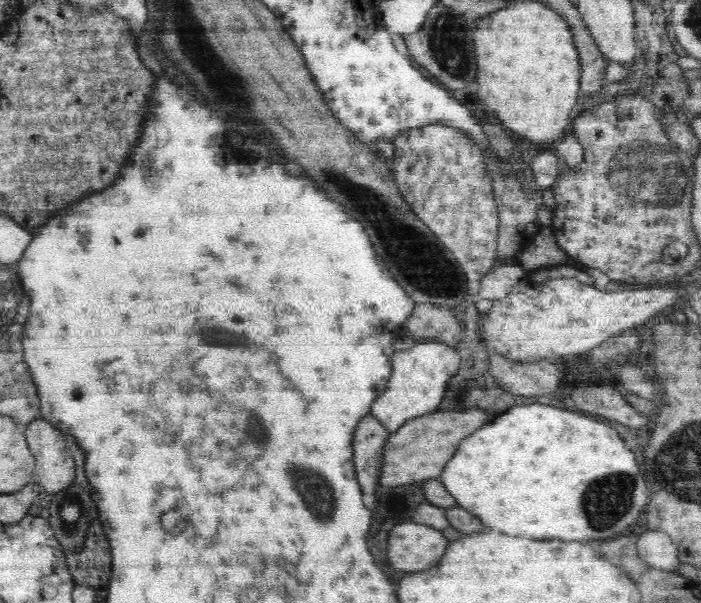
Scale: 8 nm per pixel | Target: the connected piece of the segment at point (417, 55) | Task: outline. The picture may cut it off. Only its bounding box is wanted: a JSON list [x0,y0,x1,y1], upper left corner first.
[402,2,476,90]

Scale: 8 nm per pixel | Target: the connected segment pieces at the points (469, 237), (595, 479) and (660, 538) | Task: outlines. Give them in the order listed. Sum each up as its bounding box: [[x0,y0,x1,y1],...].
[[392,123,500,280],[439,404,651,538],[638,530,681,571]]

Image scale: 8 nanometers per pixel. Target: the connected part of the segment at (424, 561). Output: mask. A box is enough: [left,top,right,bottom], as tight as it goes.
[388,521,448,572]

